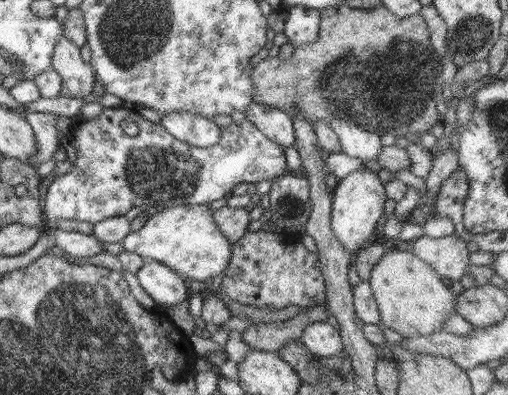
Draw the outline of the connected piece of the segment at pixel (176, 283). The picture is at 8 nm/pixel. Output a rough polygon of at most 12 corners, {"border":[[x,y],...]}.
{"border":[[146,259],[136,276],[161,307],[190,296],[191,283],[160,261]]}

